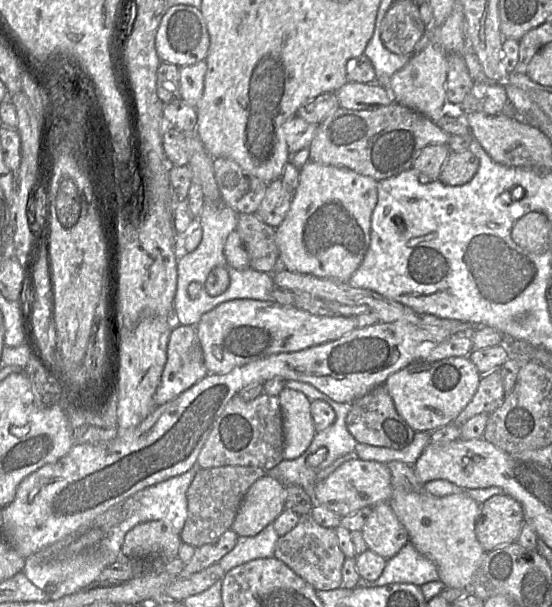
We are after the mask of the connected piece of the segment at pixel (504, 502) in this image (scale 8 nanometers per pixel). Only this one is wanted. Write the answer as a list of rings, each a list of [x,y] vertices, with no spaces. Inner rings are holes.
[[[499,494],[481,505],[475,533],[484,551],[489,553],[517,542],[523,524],[522,505],[507,494]]]

